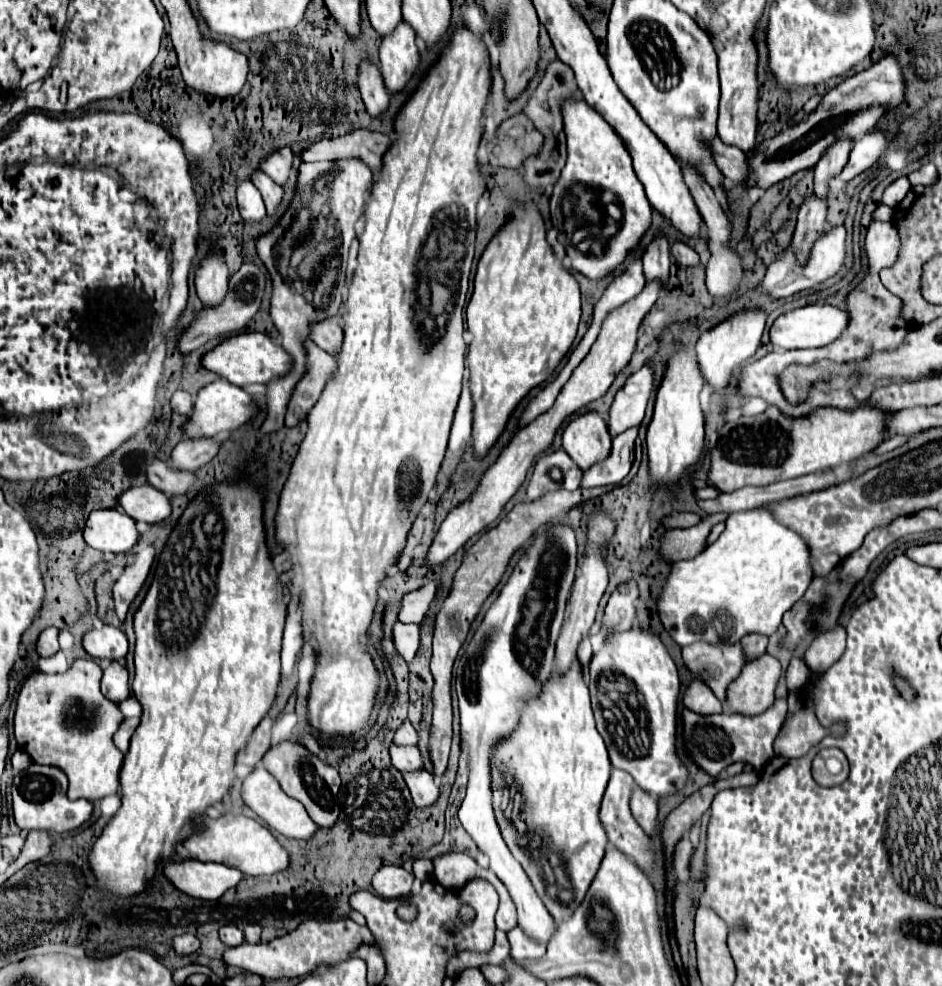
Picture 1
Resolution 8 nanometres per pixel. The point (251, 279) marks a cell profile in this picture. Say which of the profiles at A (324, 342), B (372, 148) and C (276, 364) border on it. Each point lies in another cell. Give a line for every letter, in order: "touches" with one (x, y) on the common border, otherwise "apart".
A: apart
B: apart
C: touches (233, 334)

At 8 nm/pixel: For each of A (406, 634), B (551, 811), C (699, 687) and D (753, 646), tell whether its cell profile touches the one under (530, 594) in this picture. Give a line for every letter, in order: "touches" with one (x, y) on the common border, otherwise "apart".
A: apart
B: touches (523, 869)
C: apart
D: apart

